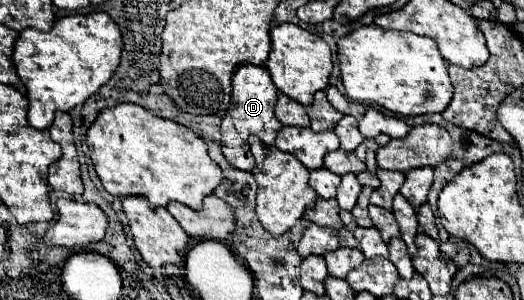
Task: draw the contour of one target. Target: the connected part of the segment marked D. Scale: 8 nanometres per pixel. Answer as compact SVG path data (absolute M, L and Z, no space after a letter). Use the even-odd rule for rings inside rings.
M242 65L232 77L232 103L222 119L222 153L226 161L242 171L254 169L254 157L250 153L248 137L256 135L262 139L262 143L274 143L276 133L280 131L282 123L274 115L278 89L270 79L270 71L266 67L258 65Z

